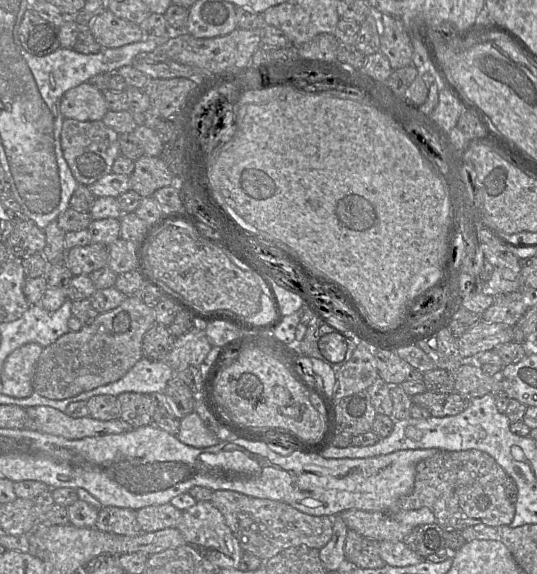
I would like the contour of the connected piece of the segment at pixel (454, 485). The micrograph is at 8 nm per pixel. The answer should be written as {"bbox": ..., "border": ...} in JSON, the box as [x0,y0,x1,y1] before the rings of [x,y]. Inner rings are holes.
{"bbox":[397,449,515,531],"border":[[[470,449],[437,452],[416,466],[413,492],[397,502],[397,511],[427,507],[443,529],[461,531],[484,524],[490,527],[509,525],[515,505],[506,494],[507,474],[488,453]]]}

